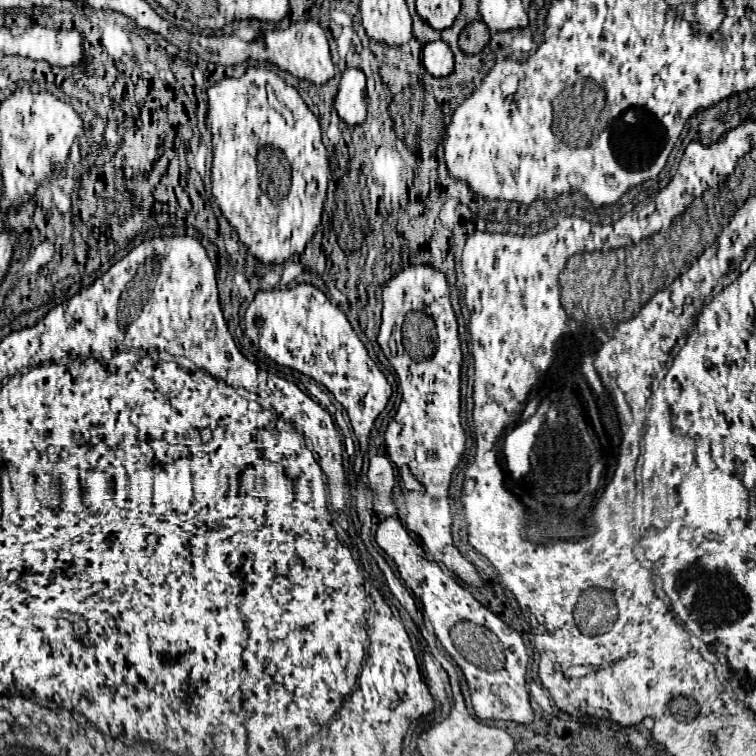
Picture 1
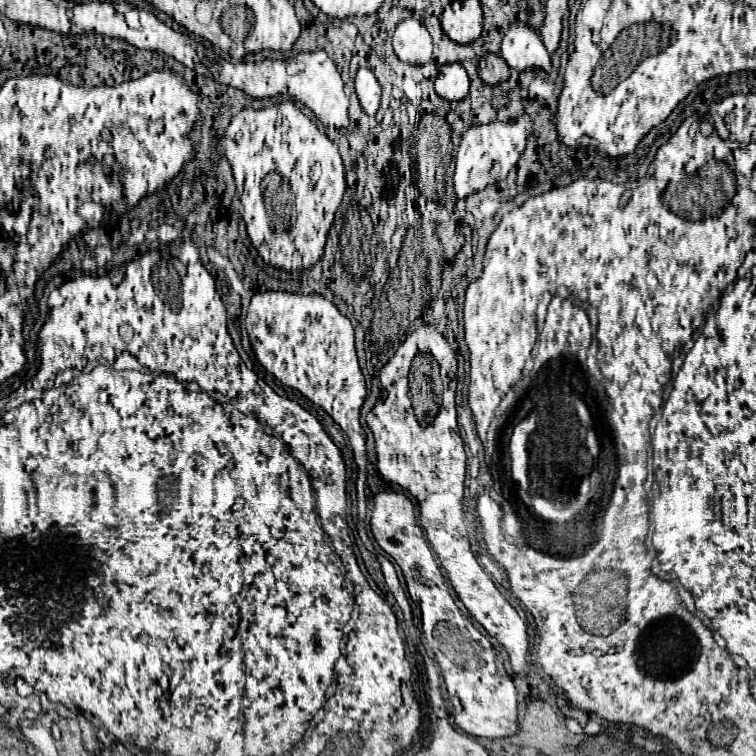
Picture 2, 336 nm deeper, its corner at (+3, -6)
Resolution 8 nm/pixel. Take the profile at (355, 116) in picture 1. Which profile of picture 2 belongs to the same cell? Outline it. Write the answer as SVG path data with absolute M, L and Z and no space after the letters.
M361 67L359 71L357 71L357 77L355 77L355 93L357 93L357 97L359 97L359 101L361 101L361 107L363 107L363 111L367 113L367 115L375 115L375 111L379 109L379 105L373 105L371 103L371 91L377 91L379 93L379 103L381 103L381 85L379 85L379 81L377 81L377 77L373 75L373 71L371 69L367 69L367 67Z

